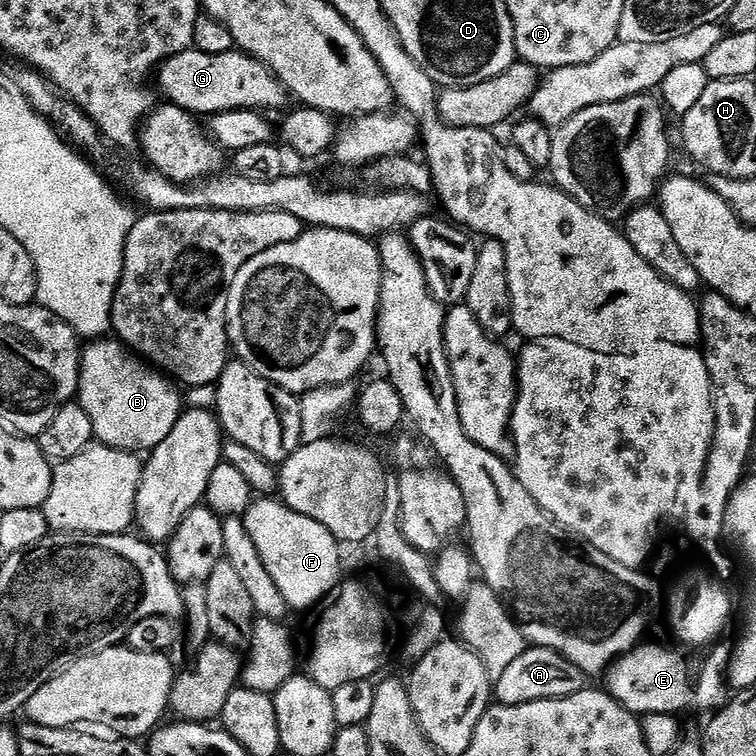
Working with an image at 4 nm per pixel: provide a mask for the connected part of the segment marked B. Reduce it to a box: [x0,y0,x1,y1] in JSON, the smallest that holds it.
[78,338,182,453]

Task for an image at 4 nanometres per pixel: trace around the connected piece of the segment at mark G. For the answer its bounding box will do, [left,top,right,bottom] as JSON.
[158,47,290,118]

